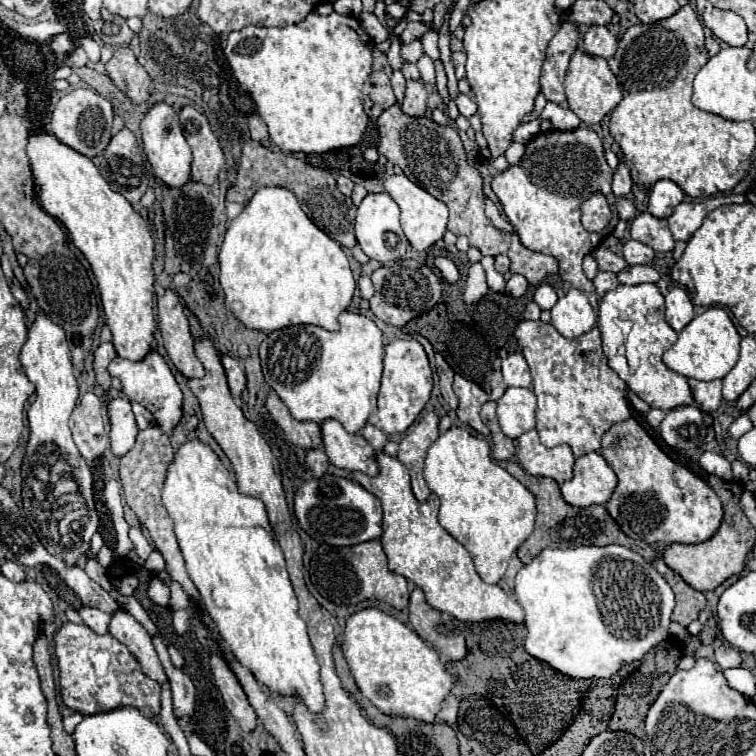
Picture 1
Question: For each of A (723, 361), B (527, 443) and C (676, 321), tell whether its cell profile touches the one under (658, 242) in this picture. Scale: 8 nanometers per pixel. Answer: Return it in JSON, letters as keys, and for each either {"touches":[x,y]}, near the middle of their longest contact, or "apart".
{"A":"apart","B":"apart","C":"apart"}

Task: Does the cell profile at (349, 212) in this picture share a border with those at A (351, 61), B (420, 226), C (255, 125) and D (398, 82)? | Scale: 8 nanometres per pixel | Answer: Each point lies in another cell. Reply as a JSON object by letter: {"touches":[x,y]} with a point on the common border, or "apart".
{"A":{"touches":[283,151]},"B":"apart","C":{"touches":[261,143]},"D":"apart"}

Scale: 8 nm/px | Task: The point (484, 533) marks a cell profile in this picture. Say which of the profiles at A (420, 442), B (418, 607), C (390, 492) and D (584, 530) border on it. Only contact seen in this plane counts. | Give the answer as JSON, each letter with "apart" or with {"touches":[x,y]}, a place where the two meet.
{"A":{"touches":[423,464]},"B":"apart","C":{"touches":[460,543]},"D":{"touches":[534,500]}}

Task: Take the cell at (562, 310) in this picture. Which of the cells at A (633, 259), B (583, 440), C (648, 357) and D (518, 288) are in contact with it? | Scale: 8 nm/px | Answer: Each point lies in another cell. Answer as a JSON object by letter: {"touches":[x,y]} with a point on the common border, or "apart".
{"A":"apart","B":{"touches":[568,337]},"C":{"touches":[596,317]},"D":"apart"}

